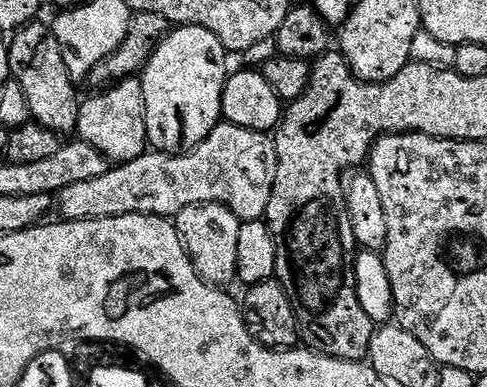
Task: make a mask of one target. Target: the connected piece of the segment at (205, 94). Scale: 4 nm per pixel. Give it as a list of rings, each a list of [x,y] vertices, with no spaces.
[[[177,25],[161,38],[142,72],[146,104],[146,132],[151,149],[165,154],[187,154],[222,121],[222,92],[230,73],[224,45],[201,26]]]

